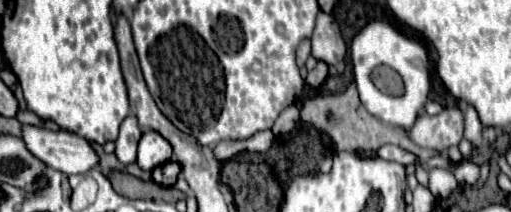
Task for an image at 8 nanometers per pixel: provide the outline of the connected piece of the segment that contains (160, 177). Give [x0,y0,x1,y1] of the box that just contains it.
[151,161,179,187]

